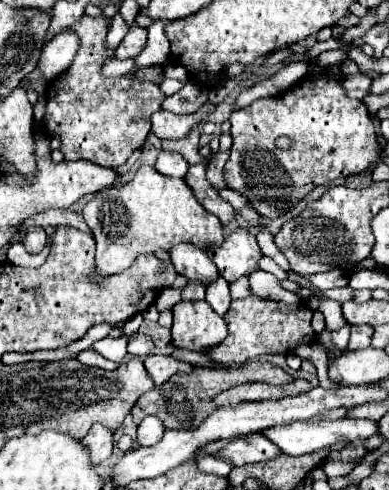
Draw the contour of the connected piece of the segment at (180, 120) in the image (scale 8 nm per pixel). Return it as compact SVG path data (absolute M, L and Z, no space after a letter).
M205 103L199 107L197 113L185 115L185 117L179 117L169 111L157 111L151 115L151 123L153 123L151 129L159 139L175 139L175 141L185 139L191 133L191 129L201 121L205 121L213 111L215 111L213 103Z

